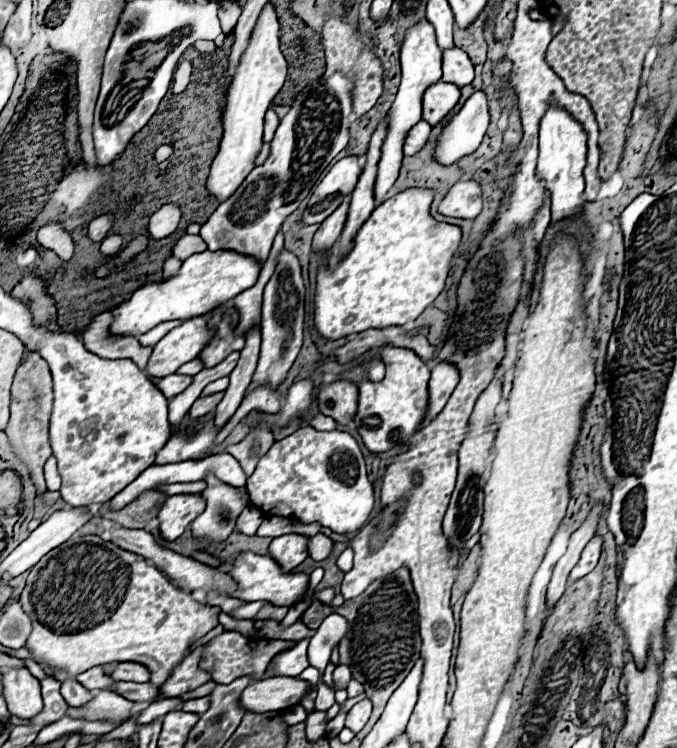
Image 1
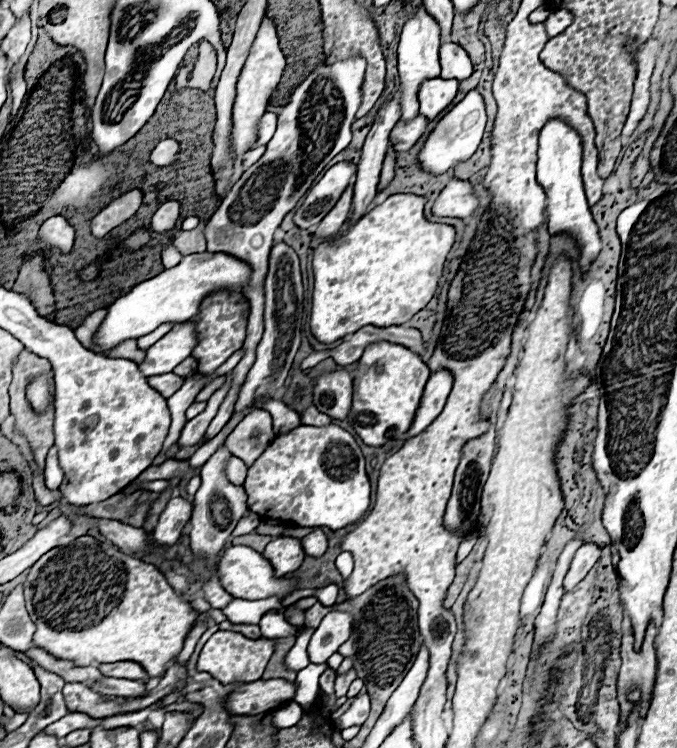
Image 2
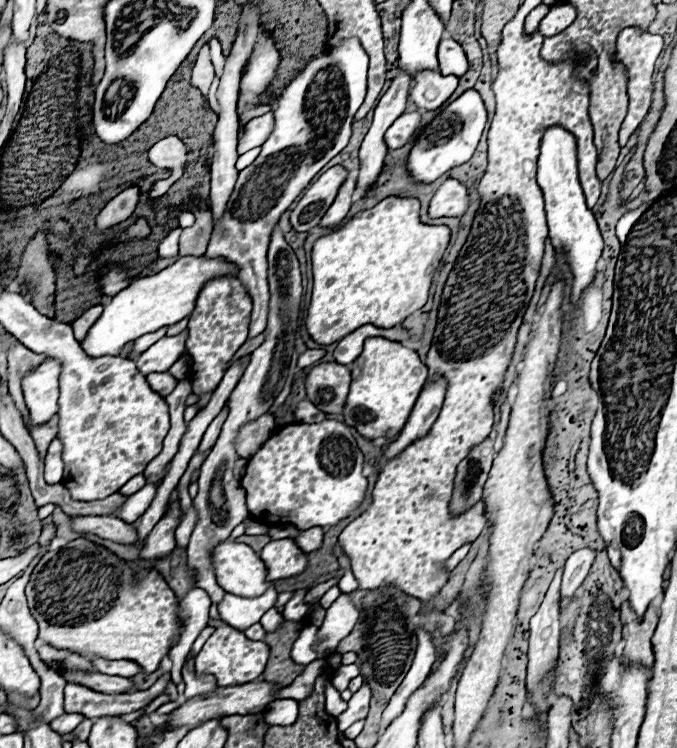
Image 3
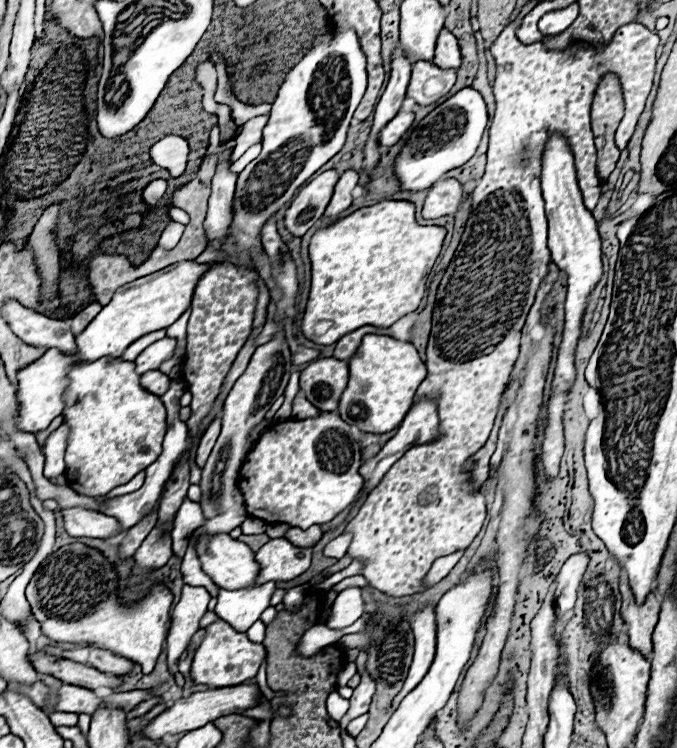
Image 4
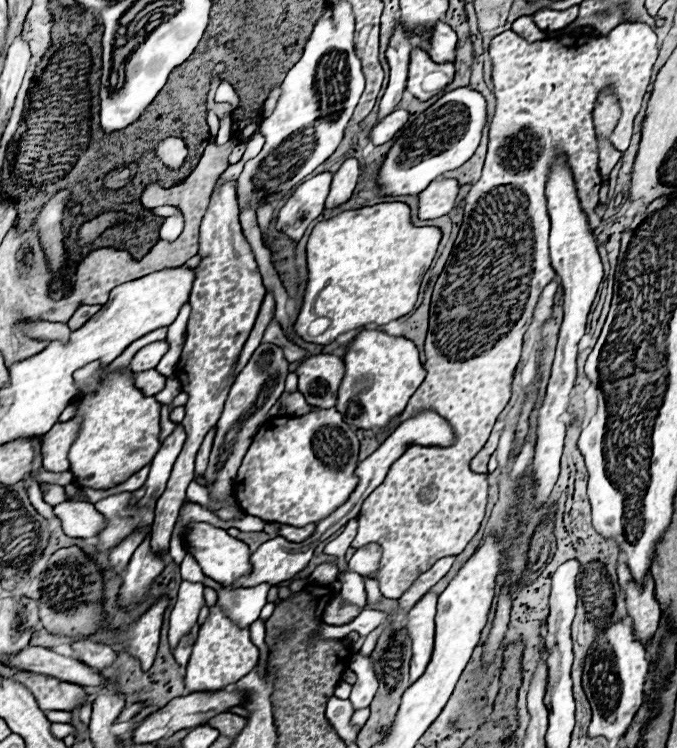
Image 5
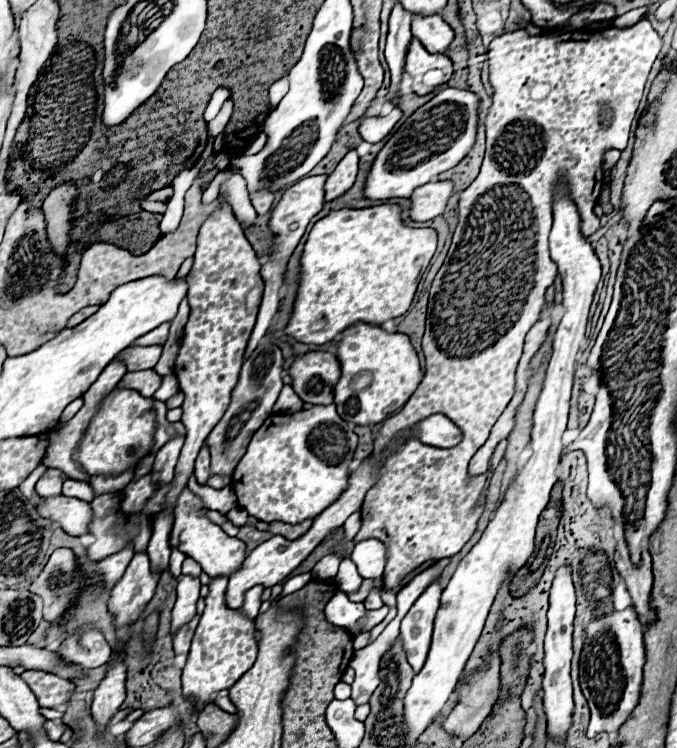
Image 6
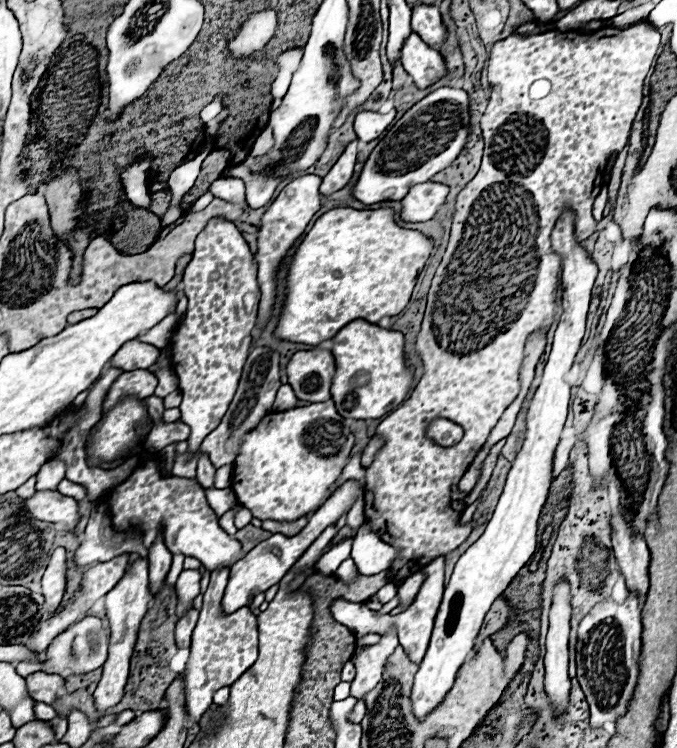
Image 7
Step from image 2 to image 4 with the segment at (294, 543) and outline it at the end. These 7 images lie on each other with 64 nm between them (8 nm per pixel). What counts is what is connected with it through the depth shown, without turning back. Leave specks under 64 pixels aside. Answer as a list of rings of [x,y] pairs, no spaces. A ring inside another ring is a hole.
[[[274,538],[256,552],[256,560],[260,564],[260,574],[256,580],[258,584],[284,582],[300,576],[310,568],[312,550],[284,544],[284,538]]]

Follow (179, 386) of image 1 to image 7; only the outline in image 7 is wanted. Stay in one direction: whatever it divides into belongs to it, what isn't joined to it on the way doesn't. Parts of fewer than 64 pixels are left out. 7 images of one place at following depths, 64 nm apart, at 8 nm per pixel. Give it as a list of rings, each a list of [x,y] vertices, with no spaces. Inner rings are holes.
[[[132,370],[118,376],[118,380],[112,384],[106,400],[104,400],[104,412],[114,406],[114,402],[120,402],[124,396],[138,396],[148,398],[154,394],[158,386],[158,378],[154,372],[148,370]]]

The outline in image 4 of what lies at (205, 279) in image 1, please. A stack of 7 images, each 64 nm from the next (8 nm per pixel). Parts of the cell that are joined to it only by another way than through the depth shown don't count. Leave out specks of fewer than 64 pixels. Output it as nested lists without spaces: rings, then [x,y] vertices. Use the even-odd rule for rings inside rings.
[[[180,260],[164,270],[158,270],[150,276],[138,278],[118,288],[110,304],[106,304],[102,312],[94,318],[94,322],[90,322],[90,326],[80,336],[76,336],[76,346],[78,346],[76,358],[82,362],[92,362],[102,356],[118,358],[124,354],[130,342],[138,340],[140,336],[168,328],[190,308],[194,288],[208,270],[210,270],[210,264],[198,264],[194,260]]]

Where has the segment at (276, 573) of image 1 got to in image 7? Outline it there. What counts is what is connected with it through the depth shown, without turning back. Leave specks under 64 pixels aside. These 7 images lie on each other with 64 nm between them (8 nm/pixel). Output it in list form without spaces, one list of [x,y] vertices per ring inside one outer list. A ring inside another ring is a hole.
[[[156,458],[142,460],[132,476],[106,494],[106,502],[112,512],[112,522],[118,528],[140,528],[144,536],[144,546],[150,548],[158,532],[164,532],[164,542],[172,554],[192,556],[202,562],[202,566],[210,572],[222,566],[232,566],[240,560],[242,544],[226,534],[218,526],[218,518],[206,502],[204,488],[196,480],[188,478],[162,478],[158,474]]]

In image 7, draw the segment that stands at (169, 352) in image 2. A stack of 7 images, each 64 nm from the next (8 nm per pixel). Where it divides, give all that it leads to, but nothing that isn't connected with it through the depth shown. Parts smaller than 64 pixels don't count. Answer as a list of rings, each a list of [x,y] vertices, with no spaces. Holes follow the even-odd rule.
[[[126,342],[118,354],[110,360],[110,366],[118,366],[122,370],[138,370],[138,368],[150,368],[160,356],[160,348],[144,344],[144,342]]]

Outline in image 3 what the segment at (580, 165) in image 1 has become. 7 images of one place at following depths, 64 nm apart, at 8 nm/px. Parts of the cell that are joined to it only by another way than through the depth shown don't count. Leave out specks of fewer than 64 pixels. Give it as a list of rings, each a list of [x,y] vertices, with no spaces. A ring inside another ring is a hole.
[[[550,126],[540,142],[540,158],[538,158],[538,184],[546,198],[546,216],[548,230],[554,248],[562,248],[568,256],[566,264],[574,274],[570,300],[576,302],[582,290],[596,276],[596,262],[602,254],[602,236],[594,214],[586,206],[586,198],[582,194],[582,186],[578,180],[578,156],[576,156],[576,138],[562,126]]]

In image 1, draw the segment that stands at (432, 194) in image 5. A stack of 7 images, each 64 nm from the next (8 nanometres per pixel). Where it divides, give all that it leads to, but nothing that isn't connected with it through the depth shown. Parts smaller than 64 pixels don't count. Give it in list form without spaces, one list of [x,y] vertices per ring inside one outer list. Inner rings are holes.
[[[476,180],[456,182],[446,198],[440,202],[438,212],[450,218],[474,220],[482,212],[482,188]]]

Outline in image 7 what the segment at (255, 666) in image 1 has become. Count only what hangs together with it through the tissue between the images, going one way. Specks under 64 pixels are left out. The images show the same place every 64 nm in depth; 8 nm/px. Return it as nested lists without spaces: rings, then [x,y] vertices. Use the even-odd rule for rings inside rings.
[[[220,568],[210,574],[210,586],[204,592],[204,606],[200,610],[198,624],[192,634],[190,658],[184,668],[186,708],[196,722],[212,704],[214,692],[236,682],[258,658],[256,616],[250,612],[250,608],[236,610],[232,614],[226,614],[222,610],[222,596],[226,584],[228,584],[228,568]]]

